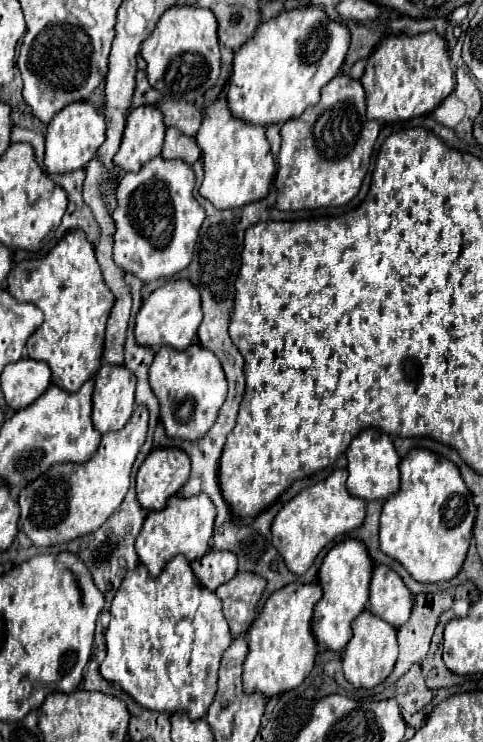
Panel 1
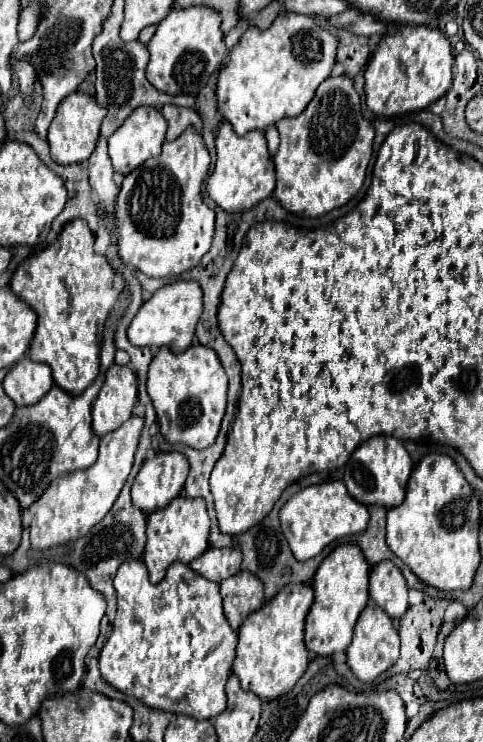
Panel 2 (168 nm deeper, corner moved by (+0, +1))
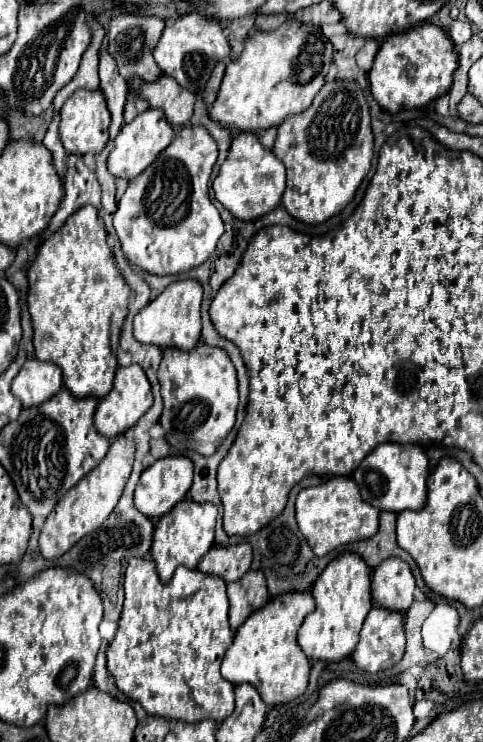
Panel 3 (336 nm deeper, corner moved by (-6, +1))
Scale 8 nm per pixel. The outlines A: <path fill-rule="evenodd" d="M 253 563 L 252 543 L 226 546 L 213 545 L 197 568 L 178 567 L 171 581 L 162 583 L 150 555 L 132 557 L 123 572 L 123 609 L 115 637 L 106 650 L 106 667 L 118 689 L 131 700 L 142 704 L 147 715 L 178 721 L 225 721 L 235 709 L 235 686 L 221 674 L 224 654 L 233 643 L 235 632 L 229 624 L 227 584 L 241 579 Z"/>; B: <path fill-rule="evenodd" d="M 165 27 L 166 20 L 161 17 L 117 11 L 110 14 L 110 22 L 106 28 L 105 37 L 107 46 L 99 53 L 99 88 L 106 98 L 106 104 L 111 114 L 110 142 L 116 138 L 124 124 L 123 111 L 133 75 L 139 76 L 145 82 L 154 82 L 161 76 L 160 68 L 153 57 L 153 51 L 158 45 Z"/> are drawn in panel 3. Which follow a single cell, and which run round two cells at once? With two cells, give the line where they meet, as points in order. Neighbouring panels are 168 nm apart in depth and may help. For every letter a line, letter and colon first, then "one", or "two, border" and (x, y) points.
A: two, border (196, 568), (207, 574), (214, 574), (220, 577), (226, 584)
B: two, border (108, 45), (108, 51), (129, 87)

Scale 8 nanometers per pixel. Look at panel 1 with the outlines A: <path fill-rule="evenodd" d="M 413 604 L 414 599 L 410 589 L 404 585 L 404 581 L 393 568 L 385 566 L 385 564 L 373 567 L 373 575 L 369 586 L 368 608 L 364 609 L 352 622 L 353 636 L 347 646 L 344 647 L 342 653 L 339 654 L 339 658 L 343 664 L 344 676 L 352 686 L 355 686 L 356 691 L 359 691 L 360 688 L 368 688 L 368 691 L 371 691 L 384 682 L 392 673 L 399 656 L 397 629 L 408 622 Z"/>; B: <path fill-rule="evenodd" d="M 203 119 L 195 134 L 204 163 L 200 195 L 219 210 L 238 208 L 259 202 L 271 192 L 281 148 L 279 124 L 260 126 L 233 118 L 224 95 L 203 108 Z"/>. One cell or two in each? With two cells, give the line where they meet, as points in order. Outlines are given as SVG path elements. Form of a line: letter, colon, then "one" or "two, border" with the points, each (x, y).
A: two, border (368, 608), (381, 619), (397, 628)
B: two, border (265, 126), (265, 138), (269, 144), (270, 152), (275, 159)

